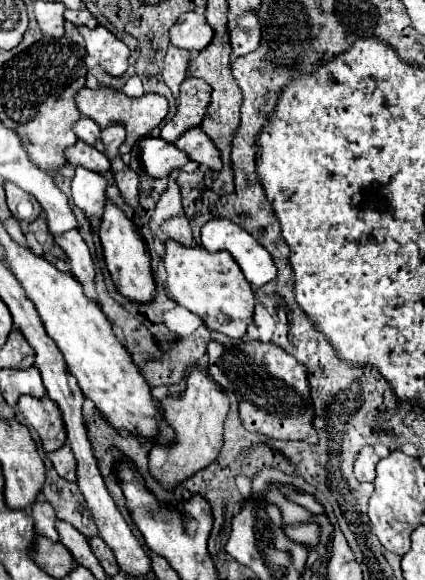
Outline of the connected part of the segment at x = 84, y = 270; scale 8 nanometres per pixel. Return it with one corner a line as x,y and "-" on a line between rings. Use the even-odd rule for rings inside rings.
70,231
62,237
56,237
56,243
64,249
70,267
72,267
72,275
76,275
76,279
82,285
94,285
94,263
90,257
90,251
84,243
84,239
80,237
78,231

